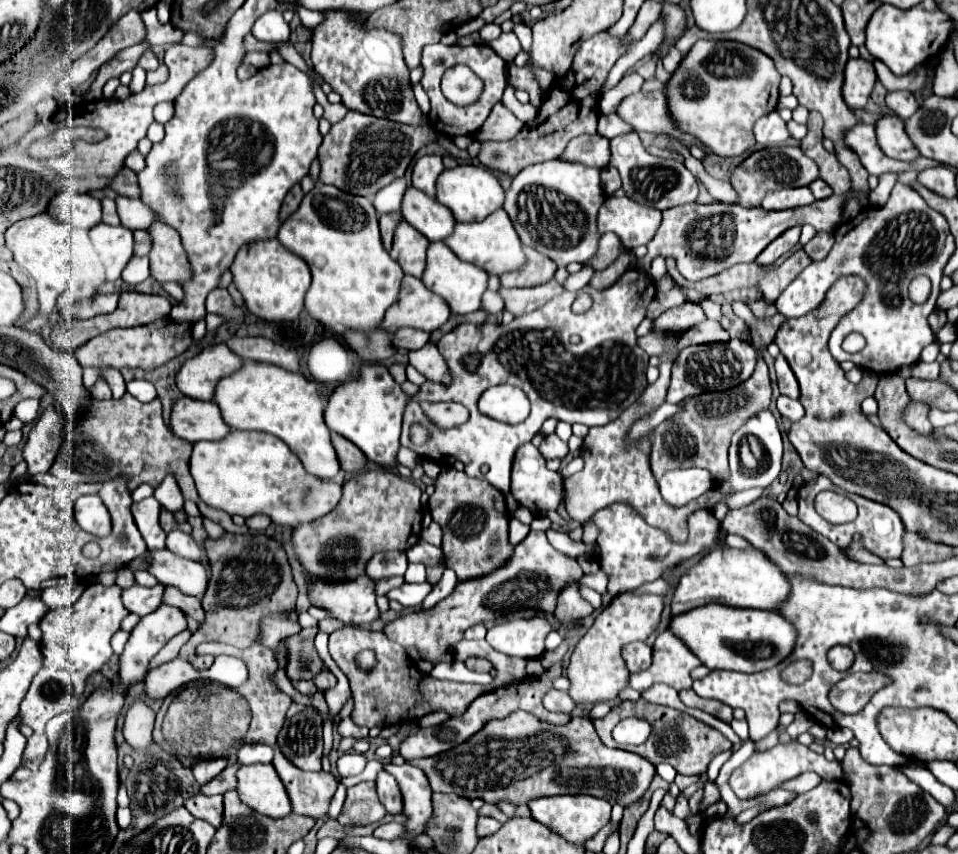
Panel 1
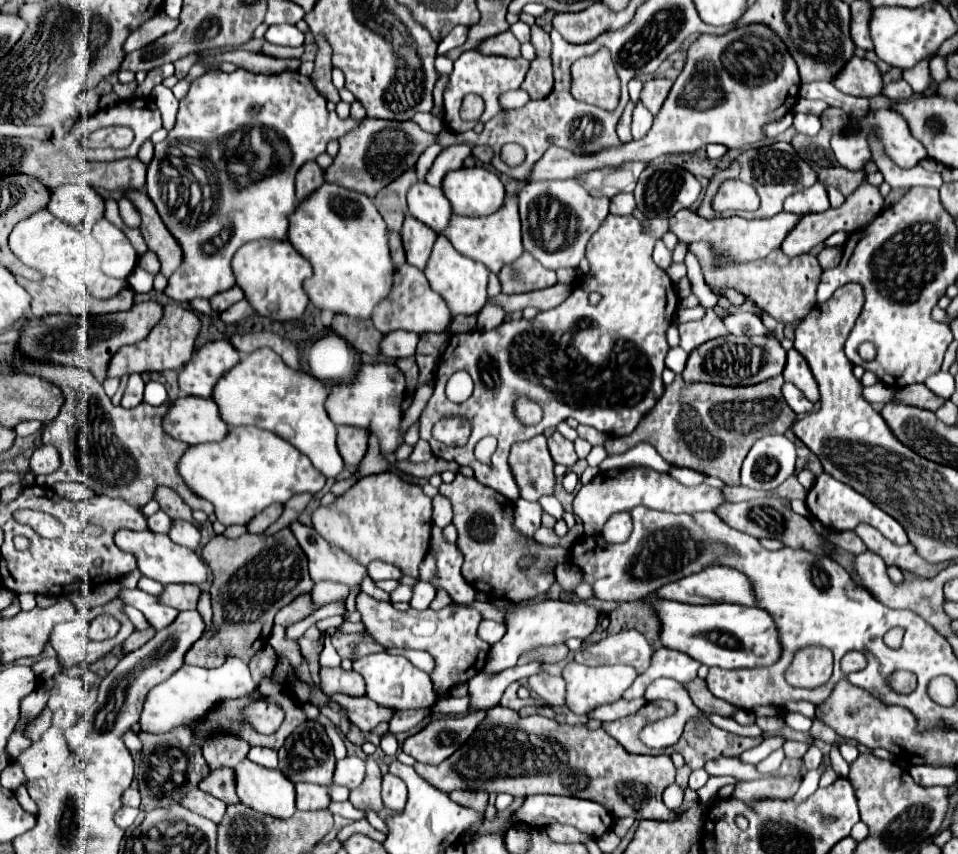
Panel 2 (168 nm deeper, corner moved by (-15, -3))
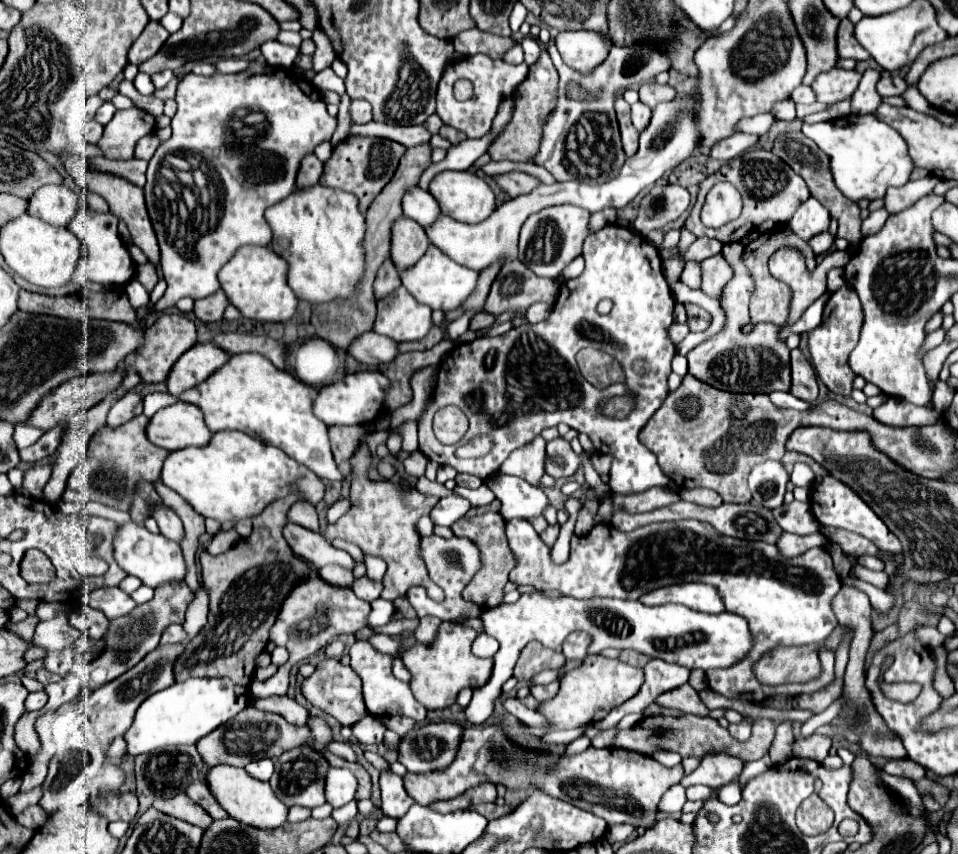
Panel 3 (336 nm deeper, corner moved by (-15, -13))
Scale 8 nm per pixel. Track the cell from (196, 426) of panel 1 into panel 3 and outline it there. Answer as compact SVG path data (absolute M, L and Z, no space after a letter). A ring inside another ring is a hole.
M182 400L156 412L156 416L150 418L146 434L152 444L170 452L188 446L206 446L214 436L200 408Z

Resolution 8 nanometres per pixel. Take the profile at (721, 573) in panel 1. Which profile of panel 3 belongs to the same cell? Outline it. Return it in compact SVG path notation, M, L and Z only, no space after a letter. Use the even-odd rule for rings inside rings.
M678 584L660 588L656 592L648 592L648 596L642 596L640 602L646 606L660 606L674 602L706 614L720 614L726 610L720 592L710 584Z

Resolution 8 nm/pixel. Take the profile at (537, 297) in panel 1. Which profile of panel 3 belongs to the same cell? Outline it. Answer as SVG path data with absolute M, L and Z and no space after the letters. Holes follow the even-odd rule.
M480 312L480 314L476 314L476 316L472 318L470 330L472 330L472 332L478 332L478 330L482 330L482 328L492 326L494 322L496 322L496 316L494 316L494 314L490 314L490 312Z

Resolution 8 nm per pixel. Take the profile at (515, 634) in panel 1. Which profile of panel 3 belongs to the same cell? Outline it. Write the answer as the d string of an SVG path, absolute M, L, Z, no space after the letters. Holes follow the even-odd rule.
M532 592L532 594L522 594L518 602L514 604L502 604L496 608L488 608L482 614L484 620L484 630L486 634L494 636L500 642L500 650L498 654L494 654L494 668L492 668L492 676L490 680L482 686L476 688L472 694L470 704L464 708L466 720L470 724L484 724L492 712L494 712L494 704L502 694L502 684L512 676L516 658L520 654L520 650L532 642L538 640L542 642L546 648L552 648L556 652L562 650L562 642L564 638L578 630L578 628L586 628L588 634L592 634L592 644L588 648L588 654L600 654L604 648L634 648L638 652L648 654L650 658L660 658L678 666L686 666L686 668L700 668L700 670L712 670L712 668L730 668L732 664L744 660L748 656L748 652L752 650L754 644L754 636L750 632L748 620L744 620L738 614L732 612L722 612L722 614L700 614L696 610L690 610L686 606L678 606L678 604L666 604L666 606L644 606L642 602L630 602L630 600L576 600L576 598L546 598L540 592Z

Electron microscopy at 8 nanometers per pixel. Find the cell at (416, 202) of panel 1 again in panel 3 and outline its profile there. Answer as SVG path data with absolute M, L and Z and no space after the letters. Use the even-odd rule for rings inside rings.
M418 186L410 188L404 194L402 208L404 208L404 216L416 220L422 228L430 228L442 214L440 204L436 204L436 198Z

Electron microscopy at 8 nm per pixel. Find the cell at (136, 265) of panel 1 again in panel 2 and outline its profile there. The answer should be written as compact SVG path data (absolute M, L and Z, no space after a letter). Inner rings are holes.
M142 268L132 270L132 274L128 276L128 284L132 286L134 292L150 292L152 290L152 280L154 280L154 274L148 274Z

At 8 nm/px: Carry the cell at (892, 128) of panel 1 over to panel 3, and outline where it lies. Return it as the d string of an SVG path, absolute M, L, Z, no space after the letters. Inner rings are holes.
M848 114L846 118L804 124L802 134L812 138L822 148L822 152L830 156L834 182L840 188L840 192L852 200L882 198L886 188L904 186L914 170L914 162L908 154L904 138L894 128L880 122L874 114Z

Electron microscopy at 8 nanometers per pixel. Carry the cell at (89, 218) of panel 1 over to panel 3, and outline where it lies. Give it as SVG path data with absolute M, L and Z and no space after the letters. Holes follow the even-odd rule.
M44 186L36 196L30 198L28 214L52 224L68 226L70 220L80 212L80 198L66 186Z

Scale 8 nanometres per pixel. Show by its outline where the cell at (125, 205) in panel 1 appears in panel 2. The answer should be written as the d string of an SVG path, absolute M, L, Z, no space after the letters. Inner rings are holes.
M120 198L118 200L118 206L120 206L120 216L124 220L124 224L128 228L138 228L140 226L140 214L138 210L132 206L132 202L128 198Z

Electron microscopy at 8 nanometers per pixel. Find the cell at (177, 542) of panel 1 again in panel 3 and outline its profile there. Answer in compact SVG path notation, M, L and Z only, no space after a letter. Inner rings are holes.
M156 506L154 512L152 512L152 518L158 522L160 534L164 538L174 540L174 542L182 542L184 526L182 526L180 518L174 514L174 510L170 510L168 506Z

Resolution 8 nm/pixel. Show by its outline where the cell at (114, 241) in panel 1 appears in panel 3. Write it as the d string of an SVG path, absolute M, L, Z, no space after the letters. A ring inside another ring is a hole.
M84 206L76 214L72 224L68 224L68 230L72 230L80 238L80 242L86 250L86 256L82 257L76 266L73 282L81 286L85 285L85 280L104 284L104 286L118 286L118 284L126 284L134 278L136 264L132 262L124 242L120 240L116 226L118 226L118 218L114 214L98 214Z

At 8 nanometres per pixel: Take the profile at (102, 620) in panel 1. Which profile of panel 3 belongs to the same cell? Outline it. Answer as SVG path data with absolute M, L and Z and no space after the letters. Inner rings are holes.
M36 786L36 788L32 788L30 792L16 794L14 798L6 800L6 806L8 806L8 810L12 812L12 816L18 816L26 806L36 804L36 802L40 800L40 796L42 796L42 786Z

